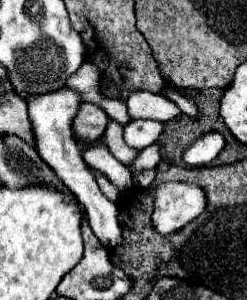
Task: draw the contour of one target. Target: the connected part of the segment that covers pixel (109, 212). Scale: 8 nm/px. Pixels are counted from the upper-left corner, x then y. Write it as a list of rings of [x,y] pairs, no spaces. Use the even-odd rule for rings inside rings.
[[[59,90],[55,94],[43,94],[43,98],[31,98],[29,104],[29,120],[33,124],[33,134],[35,134],[35,146],[39,156],[55,170],[55,174],[63,180],[63,184],[75,194],[79,204],[85,210],[85,216],[89,220],[91,230],[95,236],[101,240],[101,244],[113,248],[121,244],[121,226],[117,220],[117,204],[107,200],[101,190],[97,188],[93,176],[87,170],[87,164],[81,158],[81,146],[77,146],[77,140],[73,140],[73,130],[71,130],[71,120],[81,104],[81,96],[71,90]]]

